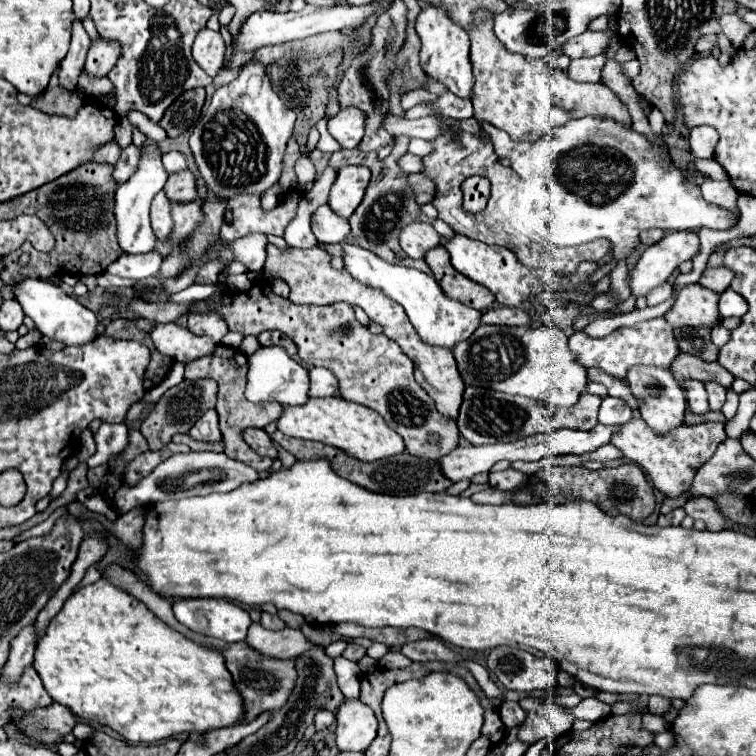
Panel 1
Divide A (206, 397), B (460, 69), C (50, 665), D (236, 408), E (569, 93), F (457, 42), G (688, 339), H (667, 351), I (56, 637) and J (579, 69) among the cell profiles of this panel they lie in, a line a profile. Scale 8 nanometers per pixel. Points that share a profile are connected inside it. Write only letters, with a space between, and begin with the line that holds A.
A
B F
C I
D
E
G
H
J

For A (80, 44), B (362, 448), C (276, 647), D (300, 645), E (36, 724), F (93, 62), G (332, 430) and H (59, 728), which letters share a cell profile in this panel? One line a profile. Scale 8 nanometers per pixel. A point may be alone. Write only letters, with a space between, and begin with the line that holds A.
A
B G
C D
E H
F

